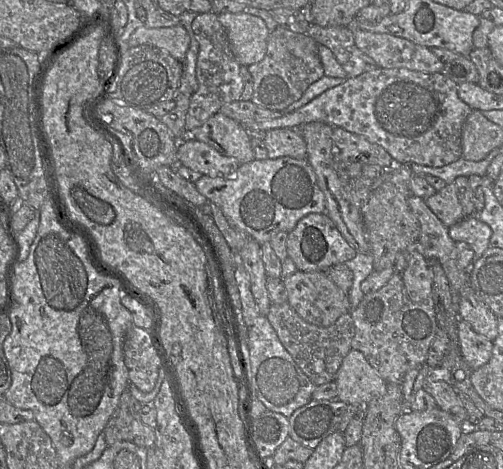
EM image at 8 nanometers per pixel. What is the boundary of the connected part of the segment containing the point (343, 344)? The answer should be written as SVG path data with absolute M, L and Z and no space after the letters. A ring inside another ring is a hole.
M285 302L271 303L266 317L283 347L315 386L334 381L343 359L352 349L355 326L350 313L340 316L331 326L319 327L303 320L289 303Z

